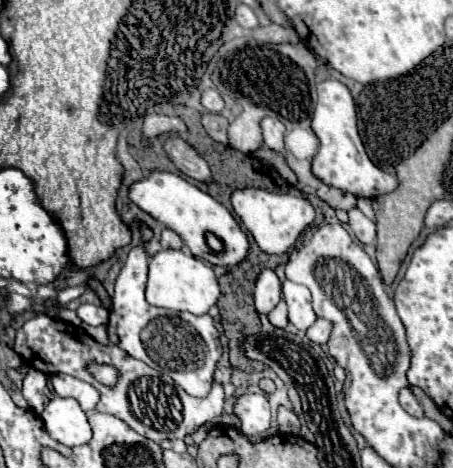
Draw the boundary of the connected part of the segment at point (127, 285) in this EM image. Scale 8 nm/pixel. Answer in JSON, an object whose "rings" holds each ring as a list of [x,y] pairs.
{"rings":[[[132,248],[116,278],[116,294],[112,298],[108,326],[116,328],[112,334],[118,336],[118,346],[130,356],[146,362],[158,372],[170,372],[170,378],[190,396],[204,398],[212,388],[214,368],[222,356],[222,344],[214,320],[210,314],[194,316],[190,312],[174,312],[150,306],[146,302],[146,274],[148,256],[144,248]]]}

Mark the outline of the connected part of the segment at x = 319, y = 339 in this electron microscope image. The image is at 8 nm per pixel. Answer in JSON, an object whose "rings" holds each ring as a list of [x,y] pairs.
{"rings":[[[318,318],[318,320],[306,330],[306,336],[308,336],[312,342],[316,342],[316,344],[322,346],[322,344],[328,342],[330,332],[332,332],[332,322],[328,322],[328,320],[324,320],[324,318]]]}

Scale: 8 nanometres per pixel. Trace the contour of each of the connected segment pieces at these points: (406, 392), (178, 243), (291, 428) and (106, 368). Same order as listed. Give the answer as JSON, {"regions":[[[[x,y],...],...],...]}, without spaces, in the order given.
{"regions":[[[[404,388],[404,390],[402,390],[402,408],[404,408],[408,414],[416,416],[416,418],[422,418],[422,416],[424,416],[424,410],[422,410],[420,402],[416,400],[416,396],[412,394],[410,388]]],[[[170,228],[162,230],[160,244],[162,244],[162,248],[182,248],[184,246],[184,242],[180,240],[180,236],[174,230],[170,230]]],[[[278,408],[278,430],[282,434],[298,434],[300,432],[300,420],[296,416],[296,412],[286,410],[286,408]]],[[[90,362],[86,366],[86,370],[104,386],[108,388],[114,388],[118,384],[118,378],[120,378],[120,370],[114,366],[114,364],[100,364],[100,362]]]]}

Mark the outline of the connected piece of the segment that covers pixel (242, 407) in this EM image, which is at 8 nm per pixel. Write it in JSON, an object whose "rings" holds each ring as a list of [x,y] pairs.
{"rings":[[[242,394],[234,402],[234,414],[244,434],[258,436],[270,428],[270,404],[264,394]]]}

